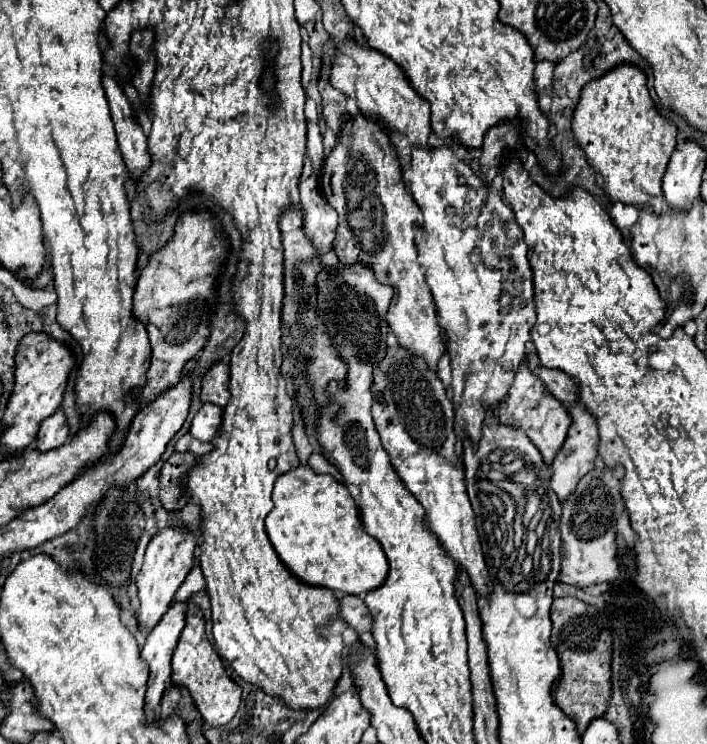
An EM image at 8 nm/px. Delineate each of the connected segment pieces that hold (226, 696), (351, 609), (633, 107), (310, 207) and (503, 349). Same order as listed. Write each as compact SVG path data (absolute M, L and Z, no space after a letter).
M187 604L185 612L185 628L179 636L179 644L173 654L173 672L171 672L171 682L179 688L187 688L197 710L201 712L205 724L209 726L223 726L227 724L241 702L241 686L227 674L225 664L221 656L215 652L215 648L209 644L205 636L205 620L203 612L197 604Z
M351 594L343 596L339 600L339 614L357 634L371 630L371 614L359 596L351 596Z
M621 64L609 74L605 74L603 78L589 82L583 88L581 100L575 108L573 134L575 134L577 144L585 152L587 164L591 164L591 168L599 172L599 176L603 178L603 192L609 198L609 202L631 204L637 208L653 208L655 214L663 214L667 210L667 204L661 192L661 180L667 170L669 158L675 150L677 128L655 110L653 100L647 90L647 78L639 68Z
M311 176L309 180L301 180L299 190L303 206L303 232L317 250L317 254L323 256L333 248L337 232L337 214L323 200L323 194L319 190L319 178Z
M413 148L411 154L411 168L403 174L405 182L409 180L411 184L411 192L413 192L413 200L421 210L421 220L419 226L421 230L417 230L417 250L419 250L419 264L425 270L425 278L427 284L431 288L435 306L437 306L437 316L439 316L439 324L447 336L447 354L451 358L451 370L453 370L453 404L455 408L455 436L457 440L463 444L463 440L469 440L473 444L473 450L477 450L477 440L481 440L481 432L485 426L485 418L487 414L497 412L501 400L505 398L505 394L511 388L511 382L515 378L515 372L519 370L523 358L525 358L525 342L529 338L531 332L531 324L535 322L535 300L533 300L533 276L531 276L531 266L529 266L529 258L527 258L527 244L523 240L523 232L521 228L515 224L515 216L513 210L505 204L505 200L499 194L493 194L491 188L471 170L471 166L467 166L465 162L461 162L459 158L455 158L447 148Z

